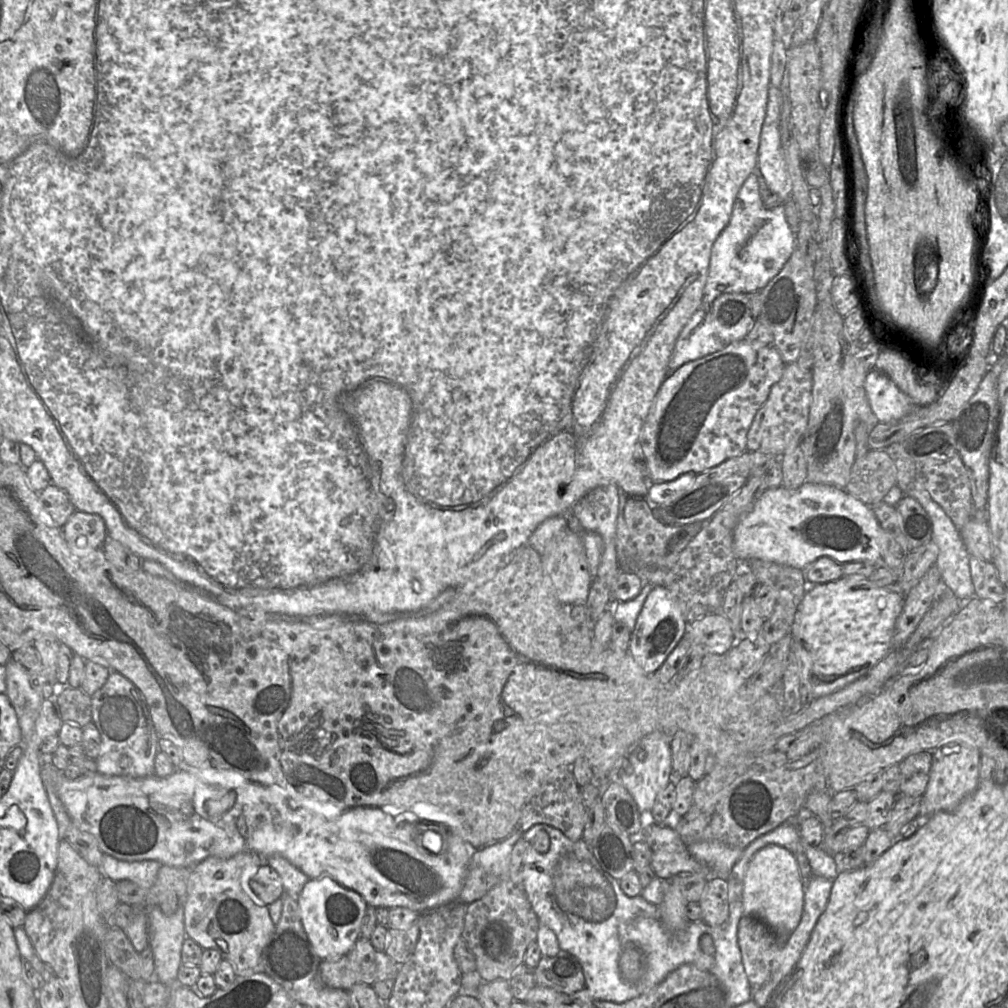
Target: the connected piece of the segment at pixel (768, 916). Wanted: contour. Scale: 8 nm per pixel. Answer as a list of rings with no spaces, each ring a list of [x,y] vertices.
[[[768,845],[752,857],[744,878],[743,913],[768,926],[785,943],[800,923],[805,896],[803,881],[794,854],[784,847]]]

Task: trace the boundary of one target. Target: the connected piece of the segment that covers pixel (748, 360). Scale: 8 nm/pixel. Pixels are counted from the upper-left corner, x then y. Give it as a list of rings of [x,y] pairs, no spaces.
[[[741,340],[669,373],[654,396],[639,436],[639,452],[646,459],[652,483],[671,482],[685,473],[699,474],[742,455],[754,417],[766,402],[771,387],[782,377],[785,365],[776,347]]]

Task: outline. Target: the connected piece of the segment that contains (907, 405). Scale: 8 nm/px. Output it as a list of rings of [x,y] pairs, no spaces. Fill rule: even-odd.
[[[872,369],[867,373],[864,387],[869,405],[879,423],[898,421],[907,416],[915,407],[924,407],[916,406],[887,375],[879,370]]]

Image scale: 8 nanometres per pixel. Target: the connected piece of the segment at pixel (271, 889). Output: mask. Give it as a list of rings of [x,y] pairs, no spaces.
[[[267,864],[261,865],[250,880],[248,896],[258,905],[269,905],[284,893],[278,873]]]

